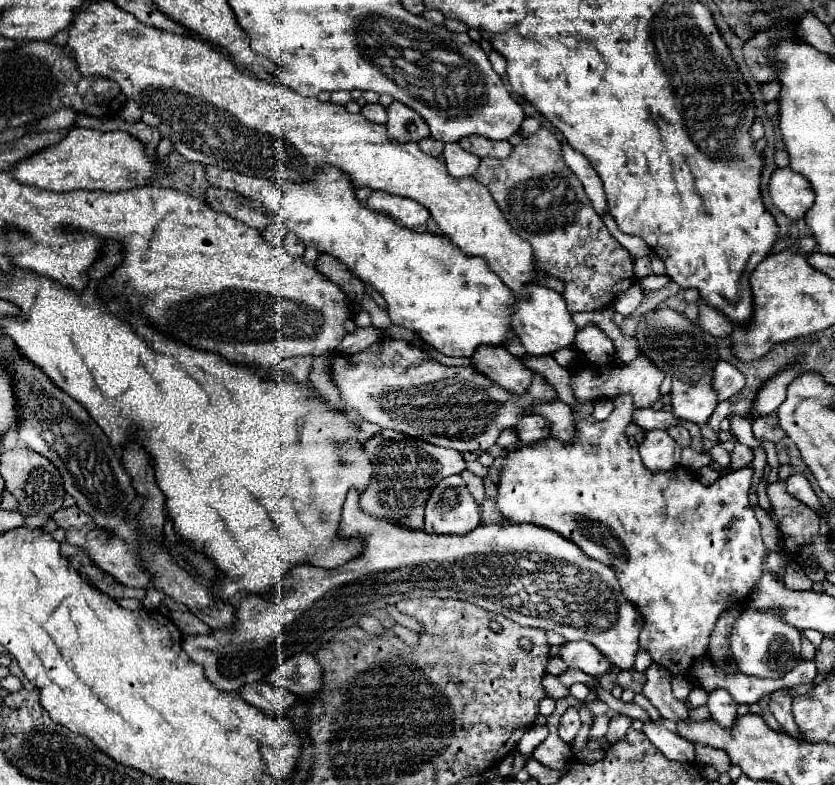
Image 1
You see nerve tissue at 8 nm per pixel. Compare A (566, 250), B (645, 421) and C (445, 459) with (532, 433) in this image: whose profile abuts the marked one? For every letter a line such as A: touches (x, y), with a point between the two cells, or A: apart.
A: apart
B: apart
C: apart

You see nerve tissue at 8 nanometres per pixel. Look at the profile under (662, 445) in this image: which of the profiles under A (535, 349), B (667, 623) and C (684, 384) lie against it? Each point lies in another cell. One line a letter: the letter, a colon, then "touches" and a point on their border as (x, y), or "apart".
A: apart
B: touches (648, 468)
C: apart

